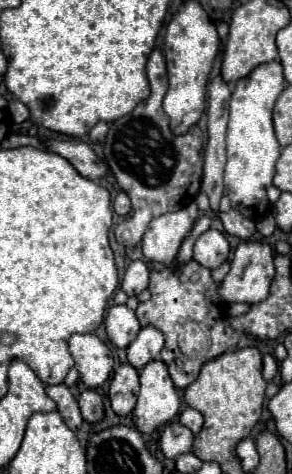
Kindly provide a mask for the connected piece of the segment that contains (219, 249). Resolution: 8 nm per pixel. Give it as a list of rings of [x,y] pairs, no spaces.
[[[209,228],[195,240],[193,248],[193,260],[197,260],[205,268],[217,268],[229,258],[229,242],[227,238],[219,232]]]

